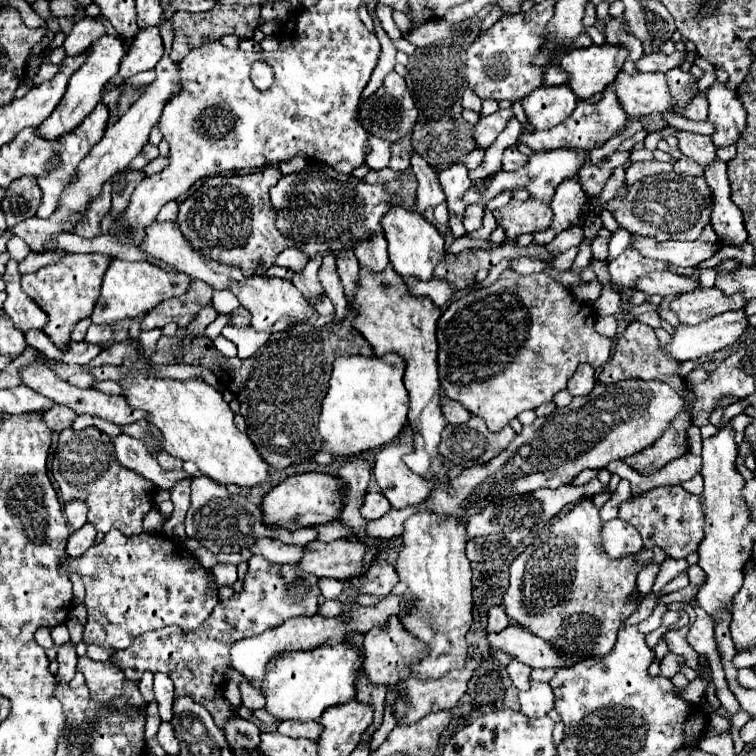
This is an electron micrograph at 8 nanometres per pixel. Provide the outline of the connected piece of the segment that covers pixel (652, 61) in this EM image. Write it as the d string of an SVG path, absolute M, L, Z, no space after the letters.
M675 52L675 54L653 54L653 56L643 56L641 60L635 62L637 72L667 72L671 68L679 68L685 62L685 52Z

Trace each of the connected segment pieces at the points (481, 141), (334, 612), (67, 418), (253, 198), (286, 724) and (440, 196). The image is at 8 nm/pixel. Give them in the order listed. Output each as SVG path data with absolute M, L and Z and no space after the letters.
M497 110L495 114L481 116L473 128L473 140L475 140L477 148L481 148L481 150L487 148L499 136L499 132L507 126L511 116L513 116L513 110Z
M325 600L321 606L320 614L325 617L335 617L344 610L344 603L336 600Z
M55 404L55 408L47 410L45 416L43 416L43 420L47 422L47 426L53 428L53 432L61 432L65 428L71 428L71 424L73 424L75 418L77 418L77 414L71 408L61 406L61 404Z
M275 166L243 176L211 176L203 180L181 204L177 224L191 240L197 252L221 264L235 264L243 274L265 274L275 258L285 248L299 248L301 244L283 236L275 226L275 208L271 206L269 188L281 180L281 170Z
M283 720L279 722L277 728L279 734L285 734L289 738L311 738L311 740L317 740L321 730L323 728L319 728L317 722L301 722L301 720Z
M411 152L411 168L413 168L417 182L419 182L415 208L419 212L423 212L427 206L437 206L437 204L444 203L446 196L439 180L437 180L437 172L417 152Z

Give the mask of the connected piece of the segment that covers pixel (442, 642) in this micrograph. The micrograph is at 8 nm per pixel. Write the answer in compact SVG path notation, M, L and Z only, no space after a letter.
M419 512L405 522L405 534L399 540L401 540L401 546L399 546L397 574L403 582L407 582L407 586L409 586L407 594L417 594L415 600L405 602L405 606L409 606L409 612L401 616L401 622L413 636L417 636L429 644L429 656L425 660L413 664L409 676L421 678L421 680L423 678L439 678L439 676L447 674L451 668L461 668L467 658L465 634L469 632L469 626L473 622L473 618L471 618L471 608L473 608L471 566L465 556L465 544L469 538L457 518L441 520L439 516L435 516L431 512Z

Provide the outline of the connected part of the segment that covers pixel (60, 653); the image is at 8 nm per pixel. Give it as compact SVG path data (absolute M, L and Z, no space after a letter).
M59 646L57 648L57 662L59 662L59 672L57 678L63 684L69 684L75 676L75 666L77 666L77 654L75 654L75 646Z

